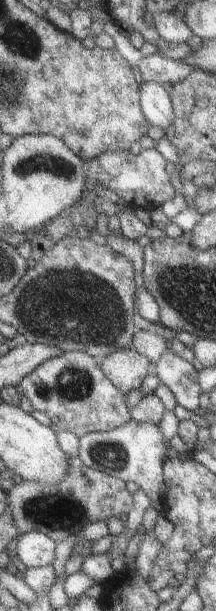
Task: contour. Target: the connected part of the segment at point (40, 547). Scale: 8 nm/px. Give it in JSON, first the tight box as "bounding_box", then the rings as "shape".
{"bounding_box":[16,531,55,567],"shape":[[[28,531],[16,542],[17,557],[27,567],[43,567],[54,562],[55,540],[40,531]]]}

